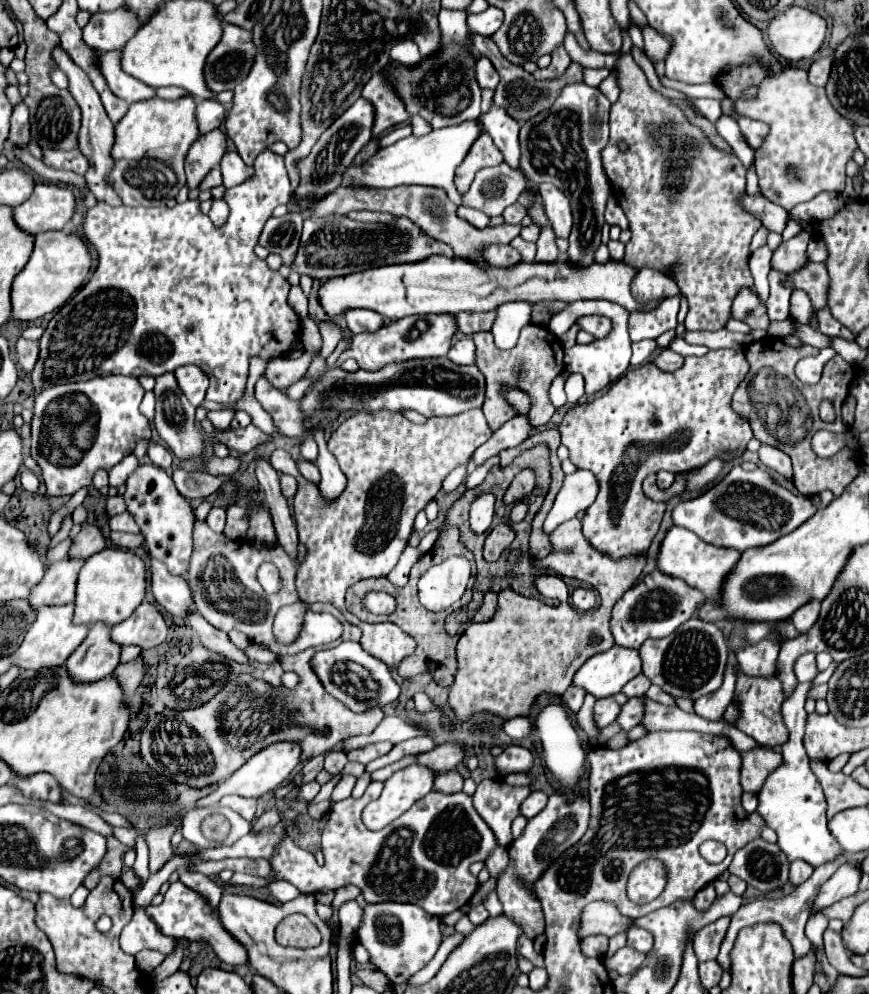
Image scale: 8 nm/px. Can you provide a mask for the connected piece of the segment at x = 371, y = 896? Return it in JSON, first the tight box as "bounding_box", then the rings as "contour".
{"bounding_box":[270,781,498,917],"contour":[[[372,781],[360,799],[348,797],[348,799],[332,805],[328,823],[322,831],[322,853],[326,859],[326,863],[322,867],[317,864],[313,854],[296,846],[292,838],[286,835],[276,847],[276,859],[270,859],[270,863],[276,871],[276,879],[280,879],[280,875],[282,875],[282,879],[296,885],[302,893],[318,893],[324,887],[338,889],[338,887],[352,883],[352,885],[360,887],[360,891],[368,903],[378,903],[378,901],[416,903],[424,911],[428,911],[436,917],[442,917],[442,915],[468,904],[479,888],[477,877],[470,873],[468,867],[476,861],[486,861],[488,853],[498,847],[498,841],[496,841],[492,829],[476,813],[474,805],[472,805],[472,797],[466,795],[464,791],[460,791],[460,793],[430,791],[416,805],[412,805],[412,809],[408,809],[394,823],[390,823],[386,829],[368,831],[360,825],[360,811],[382,793],[382,787],[384,785],[380,781]]]}

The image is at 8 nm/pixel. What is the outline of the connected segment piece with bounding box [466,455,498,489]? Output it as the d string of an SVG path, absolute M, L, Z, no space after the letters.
M496 455L496 457L490 457L490 459L488 459L488 463L482 463L480 467L476 467L476 469L468 475L466 487L468 487L468 489L478 487L478 485L484 481L484 477L488 475L488 471L490 471L492 467L496 467L496 465L498 465L498 455Z

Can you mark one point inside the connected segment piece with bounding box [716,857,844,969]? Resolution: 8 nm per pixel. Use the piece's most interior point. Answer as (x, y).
(792, 912)

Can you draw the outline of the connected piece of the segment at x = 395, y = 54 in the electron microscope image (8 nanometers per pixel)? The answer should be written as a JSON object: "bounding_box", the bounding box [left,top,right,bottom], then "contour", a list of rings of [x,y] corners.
{"bounding_box":[390,39,422,67],"contour":[[[403,39],[390,48],[390,57],[392,61],[400,61],[408,67],[416,65],[422,57],[420,57],[420,51],[418,51],[418,45],[414,41],[408,41]]]}

